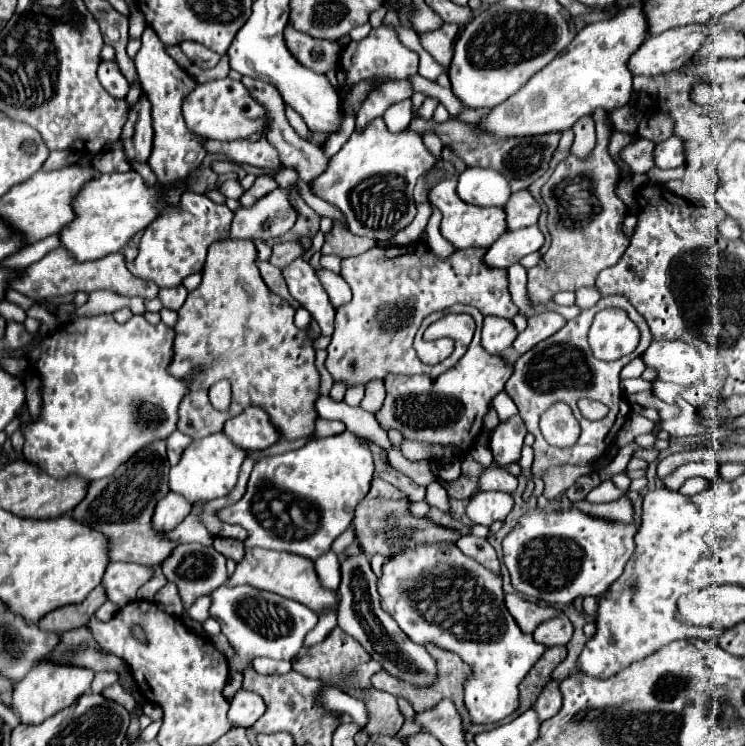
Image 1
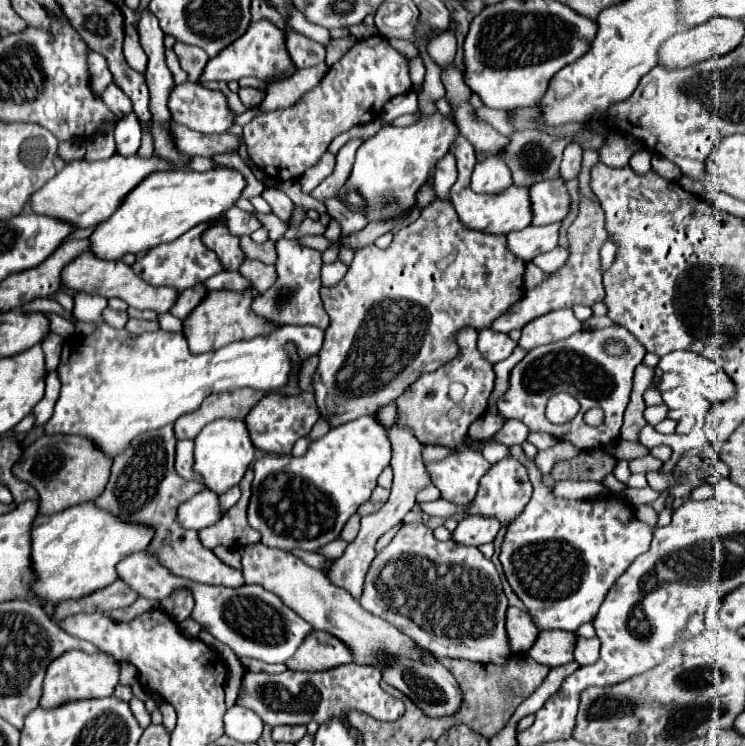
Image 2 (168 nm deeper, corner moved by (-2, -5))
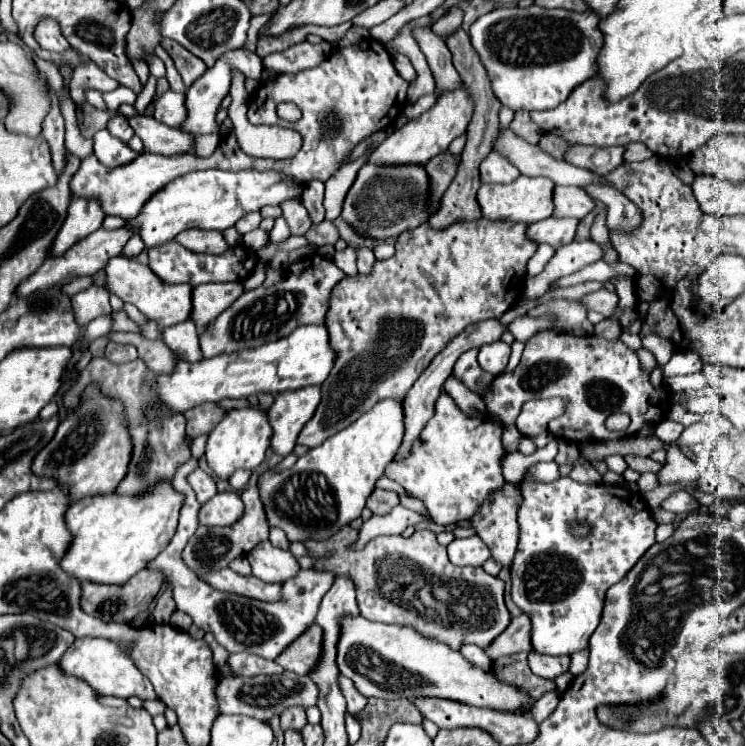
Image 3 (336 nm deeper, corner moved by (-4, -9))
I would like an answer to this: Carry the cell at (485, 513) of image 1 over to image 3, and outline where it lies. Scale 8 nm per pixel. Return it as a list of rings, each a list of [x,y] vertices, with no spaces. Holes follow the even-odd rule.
[[[473,535],[467,539],[453,539],[447,545],[447,553],[449,553],[449,561],[459,567],[463,565],[479,567],[491,557],[489,547],[485,545],[483,539],[479,539],[479,535]]]

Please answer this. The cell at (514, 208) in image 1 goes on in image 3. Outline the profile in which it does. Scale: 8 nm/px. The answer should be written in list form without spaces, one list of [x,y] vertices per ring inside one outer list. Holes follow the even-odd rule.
[[[557,185],[553,189],[553,217],[563,219],[563,217],[573,217],[573,219],[583,219],[591,209],[593,209],[593,199],[579,187],[563,187]]]

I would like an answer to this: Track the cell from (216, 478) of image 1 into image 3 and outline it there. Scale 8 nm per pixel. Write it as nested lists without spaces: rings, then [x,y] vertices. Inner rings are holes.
[[[247,407],[247,409],[233,409],[225,415],[225,419],[213,427],[213,431],[207,435],[207,445],[205,445],[205,459],[211,471],[219,479],[229,479],[237,469],[247,469],[253,471],[263,459],[265,451],[269,449],[269,437],[271,437],[271,427],[267,423],[265,411],[257,407]]]

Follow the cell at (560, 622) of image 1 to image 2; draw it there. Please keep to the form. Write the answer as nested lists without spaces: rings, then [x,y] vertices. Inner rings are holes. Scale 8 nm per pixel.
[[[543,631],[539,633],[535,645],[529,649],[529,655],[547,667],[559,667],[573,661],[577,637],[567,631]]]

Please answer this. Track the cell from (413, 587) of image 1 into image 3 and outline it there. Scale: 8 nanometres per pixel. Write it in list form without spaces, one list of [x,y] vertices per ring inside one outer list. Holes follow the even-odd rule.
[[[343,527],[337,535],[333,535],[333,539],[329,539],[329,541],[325,541],[325,543],[307,543],[305,547],[309,549],[309,555],[323,555],[325,551],[333,551],[331,559],[327,559],[327,561],[317,561],[317,567],[327,569],[327,571],[333,571],[335,575],[349,575],[349,577],[355,581],[355,585],[357,585],[359,609],[361,609],[361,615],[363,615],[365,619],[369,619],[369,621],[379,621],[379,623],[401,625],[401,627],[413,627],[415,631],[419,631],[419,633],[425,635],[427,639],[435,639],[435,641],[451,647],[453,651],[459,651],[459,649],[461,649],[463,645],[467,645],[467,643],[473,643],[473,645],[485,649],[485,647],[489,647],[489,645],[507,629],[507,625],[509,625],[509,621],[511,621],[511,615],[509,615],[509,611],[507,611],[507,607],[505,607],[505,603],[503,603],[503,581],[501,581],[499,577],[489,575],[483,567],[457,567],[457,565],[453,565],[453,563],[447,559],[445,547],[437,543],[433,531],[429,531],[429,529],[419,529],[419,531],[415,531],[415,533],[413,533],[411,537],[407,537],[407,539],[405,539],[405,537],[399,537],[399,535],[379,535],[379,537],[371,539],[371,541],[365,545],[363,551],[349,551],[349,545],[355,541],[355,537],[357,537],[357,531],[355,531],[355,529]]]

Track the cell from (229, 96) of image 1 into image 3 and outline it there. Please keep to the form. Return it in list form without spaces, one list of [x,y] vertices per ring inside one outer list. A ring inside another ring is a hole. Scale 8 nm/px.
[[[167,91],[155,101],[155,119],[169,127],[181,127],[187,119],[187,107],[185,107],[185,93]]]

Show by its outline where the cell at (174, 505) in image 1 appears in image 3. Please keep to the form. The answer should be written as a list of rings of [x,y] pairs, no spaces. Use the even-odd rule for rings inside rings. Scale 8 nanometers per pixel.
[[[225,491],[225,493],[217,493],[213,499],[201,505],[199,525],[209,525],[209,527],[231,525],[241,515],[243,515],[241,497],[235,491]]]

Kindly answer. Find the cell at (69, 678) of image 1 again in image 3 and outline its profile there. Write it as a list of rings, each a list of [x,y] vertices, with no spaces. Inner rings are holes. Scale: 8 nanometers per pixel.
[[[77,639],[61,657],[59,667],[65,675],[85,679],[85,683],[89,683],[101,695],[113,695],[113,697],[123,697],[123,699],[137,695],[139,699],[159,701],[159,695],[149,685],[149,679],[133,665],[133,661],[127,657],[127,653],[113,641],[107,641],[107,639]]]

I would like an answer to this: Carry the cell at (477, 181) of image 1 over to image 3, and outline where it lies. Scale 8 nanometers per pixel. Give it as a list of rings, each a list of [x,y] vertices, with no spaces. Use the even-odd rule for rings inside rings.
[[[491,151],[485,161],[481,163],[481,183],[493,185],[493,183],[513,183],[521,173],[517,167],[513,167],[505,157],[497,155],[497,151]]]

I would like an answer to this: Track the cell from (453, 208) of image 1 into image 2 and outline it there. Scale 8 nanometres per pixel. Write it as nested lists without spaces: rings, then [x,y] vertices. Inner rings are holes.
[[[459,135],[449,151],[455,153],[457,169],[459,169],[459,179],[451,187],[451,203],[455,205],[457,215],[463,221],[463,225],[467,225],[469,229],[485,231],[485,233],[495,233],[495,235],[503,233],[503,235],[507,235],[507,233],[519,231],[519,229],[523,229],[523,227],[527,227],[531,223],[529,187],[515,187],[515,185],[511,185],[505,193],[499,193],[499,195],[475,193],[469,187],[469,177],[471,177],[471,171],[475,167],[475,149],[471,147],[471,143],[463,135]]]

